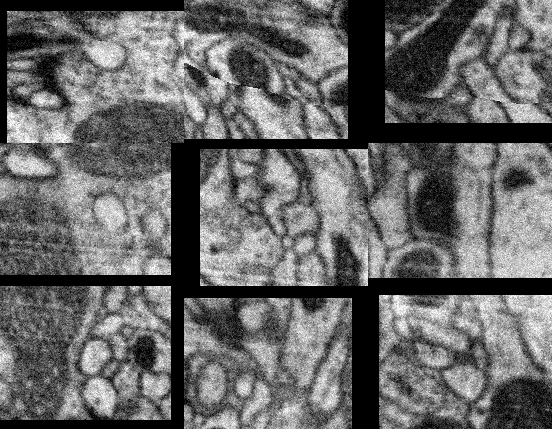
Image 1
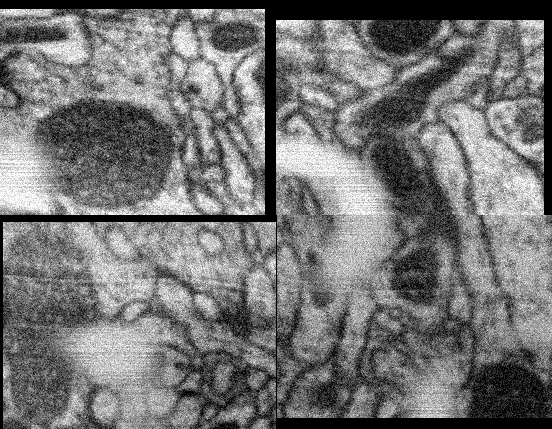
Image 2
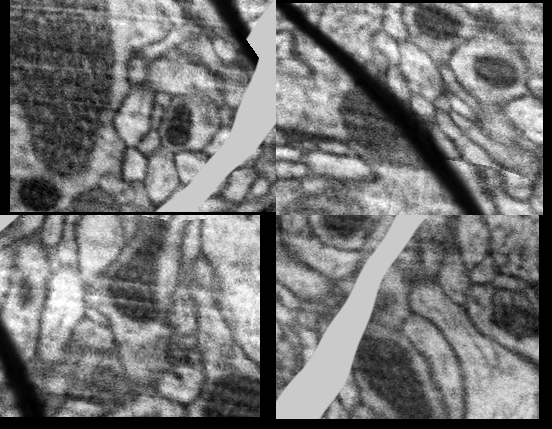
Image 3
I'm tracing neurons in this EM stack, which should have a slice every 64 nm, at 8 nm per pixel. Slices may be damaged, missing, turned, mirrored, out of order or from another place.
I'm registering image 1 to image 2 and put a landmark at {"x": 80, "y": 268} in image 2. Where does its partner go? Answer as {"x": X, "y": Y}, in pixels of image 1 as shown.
{"x": 65, "y": 232}

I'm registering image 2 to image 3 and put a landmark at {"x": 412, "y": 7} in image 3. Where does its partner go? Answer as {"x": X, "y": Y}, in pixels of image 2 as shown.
{"x": 202, "y": 23}

